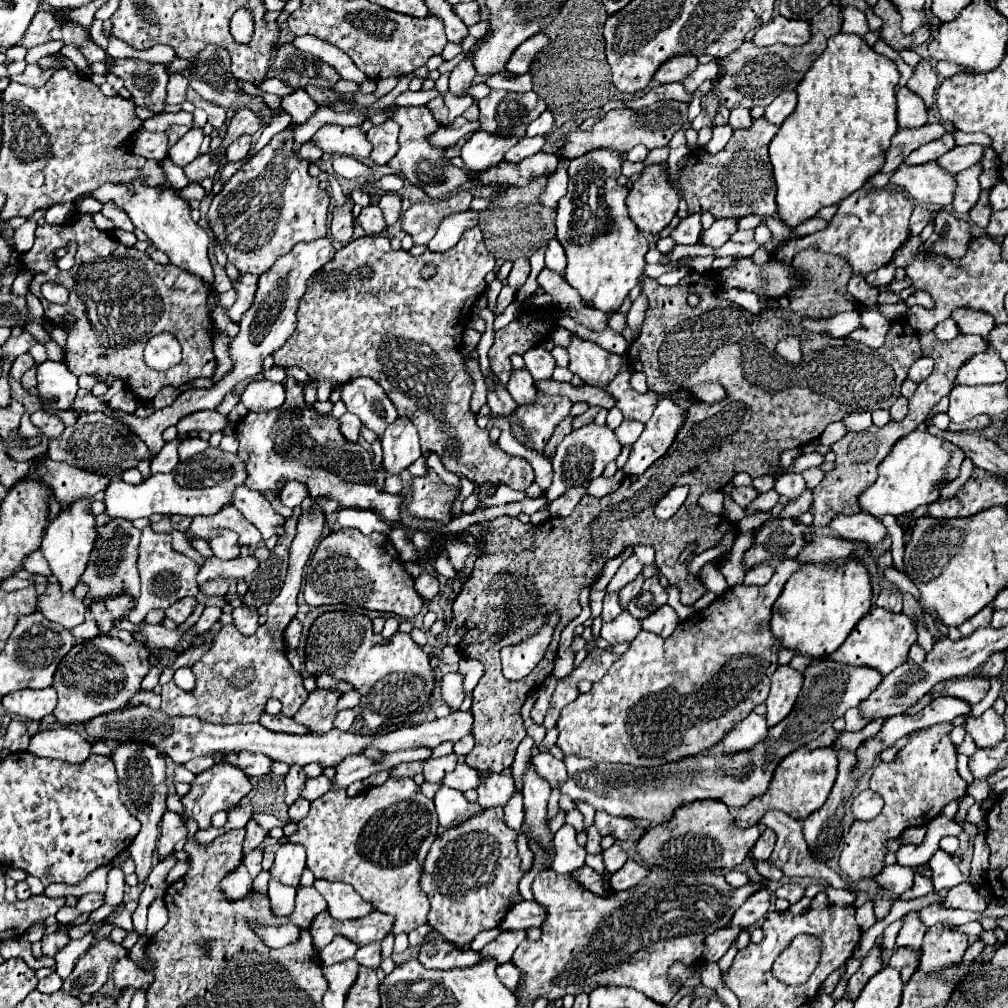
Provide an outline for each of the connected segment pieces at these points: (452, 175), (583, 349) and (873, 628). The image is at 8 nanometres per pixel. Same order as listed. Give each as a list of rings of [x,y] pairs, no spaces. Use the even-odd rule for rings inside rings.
[[[396,107],[396,111],[390,115],[392,121],[396,121],[400,125],[400,149],[398,153],[390,159],[390,167],[398,167],[404,177],[418,185],[430,199],[442,199],[442,197],[448,197],[452,193],[456,193],[464,183],[468,183],[470,175],[458,167],[452,167],[448,163],[448,159],[444,159],[442,151],[432,147],[428,141],[426,141],[426,135],[436,131],[436,119],[432,117],[432,113],[428,111],[428,107]]]
[[[574,333],[570,335],[570,345],[566,347],[566,351],[570,357],[568,369],[574,375],[582,377],[588,385],[596,385],[596,387],[608,385],[616,377],[616,373],[620,371],[626,359],[624,355],[610,353],[598,343],[580,339]]]
[[[872,607],[856,623],[842,647],[828,655],[828,659],[836,659],[842,663],[862,663],[868,667],[876,667],[878,671],[882,671],[882,675],[888,675],[908,659],[908,651],[916,643],[916,637],[916,625],[906,613],[892,613],[884,607]]]

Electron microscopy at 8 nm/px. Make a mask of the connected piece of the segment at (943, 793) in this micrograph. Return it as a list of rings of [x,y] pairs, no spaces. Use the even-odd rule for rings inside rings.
[[[936,725],[924,731],[916,731],[908,745],[896,755],[892,763],[880,763],[870,779],[870,789],[884,799],[884,807],[878,817],[872,821],[854,821],[840,855],[840,873],[850,883],[860,879],[872,879],[882,871],[884,863],[884,841],[898,837],[908,827],[926,825],[927,813],[936,810],[942,812],[951,801],[964,797],[968,783],[956,771],[956,745],[952,745],[948,733],[952,725]],[[914,799],[918,799],[914,803]],[[916,813],[916,815],[914,815]]]

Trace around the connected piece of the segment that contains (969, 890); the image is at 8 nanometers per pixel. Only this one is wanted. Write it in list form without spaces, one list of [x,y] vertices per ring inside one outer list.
[[[960,883],[948,891],[944,907],[952,909],[970,909],[970,911],[984,911],[988,907],[988,899],[982,899],[970,883]]]

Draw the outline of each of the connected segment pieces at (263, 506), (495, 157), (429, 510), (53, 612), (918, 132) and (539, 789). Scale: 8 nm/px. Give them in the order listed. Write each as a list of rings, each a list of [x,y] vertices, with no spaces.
[[[238,485],[232,491],[232,505],[256,525],[256,529],[262,533],[262,539],[266,541],[272,535],[282,535],[282,523],[284,517],[278,515],[272,505],[264,499],[262,493],[248,489],[246,485]]]
[[[476,131],[470,141],[462,145],[460,157],[464,161],[464,169],[468,173],[480,173],[500,163],[504,153],[518,143],[518,139],[498,139],[496,135],[488,135],[484,131]]]
[[[428,469],[426,475],[412,477],[410,489],[412,501],[408,503],[408,513],[412,517],[434,523],[450,523],[450,507],[460,495],[456,487],[446,485],[434,469]]]
[[[56,583],[46,587],[44,595],[38,595],[36,609],[50,621],[64,625],[66,629],[80,625],[86,619],[86,607],[82,599],[76,599],[72,591],[64,595]]]
[[[926,123],[918,129],[896,131],[896,135],[892,137],[890,149],[884,153],[882,171],[884,173],[894,171],[904,161],[906,155],[910,155],[914,149],[918,149],[920,145],[924,145],[924,143],[928,143],[940,135],[944,135],[944,127],[940,123]]]
[[[532,761],[528,763],[526,771],[522,773],[522,795],[524,795],[524,833],[532,835],[542,849],[546,849],[554,857],[552,835],[546,827],[546,805],[550,797],[550,783],[542,779]]]

